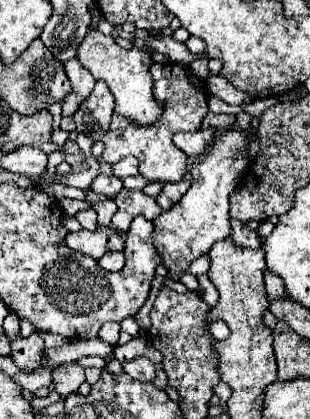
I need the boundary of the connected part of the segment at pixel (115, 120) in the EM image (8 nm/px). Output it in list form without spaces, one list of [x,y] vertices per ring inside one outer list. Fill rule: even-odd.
[[[167,62],[167,64],[153,64],[151,66],[153,76],[153,90],[155,98],[165,104],[163,116],[151,124],[151,126],[137,126],[129,122],[127,118],[113,114],[111,126],[107,134],[103,136],[103,160],[107,164],[115,164],[125,156],[135,156],[139,160],[139,174],[147,178],[149,182],[179,182],[183,174],[187,172],[187,159],[173,144],[173,134],[181,130],[199,130],[203,116],[209,112],[207,108],[207,94],[203,90],[203,84],[197,76],[191,74],[189,68]]]

